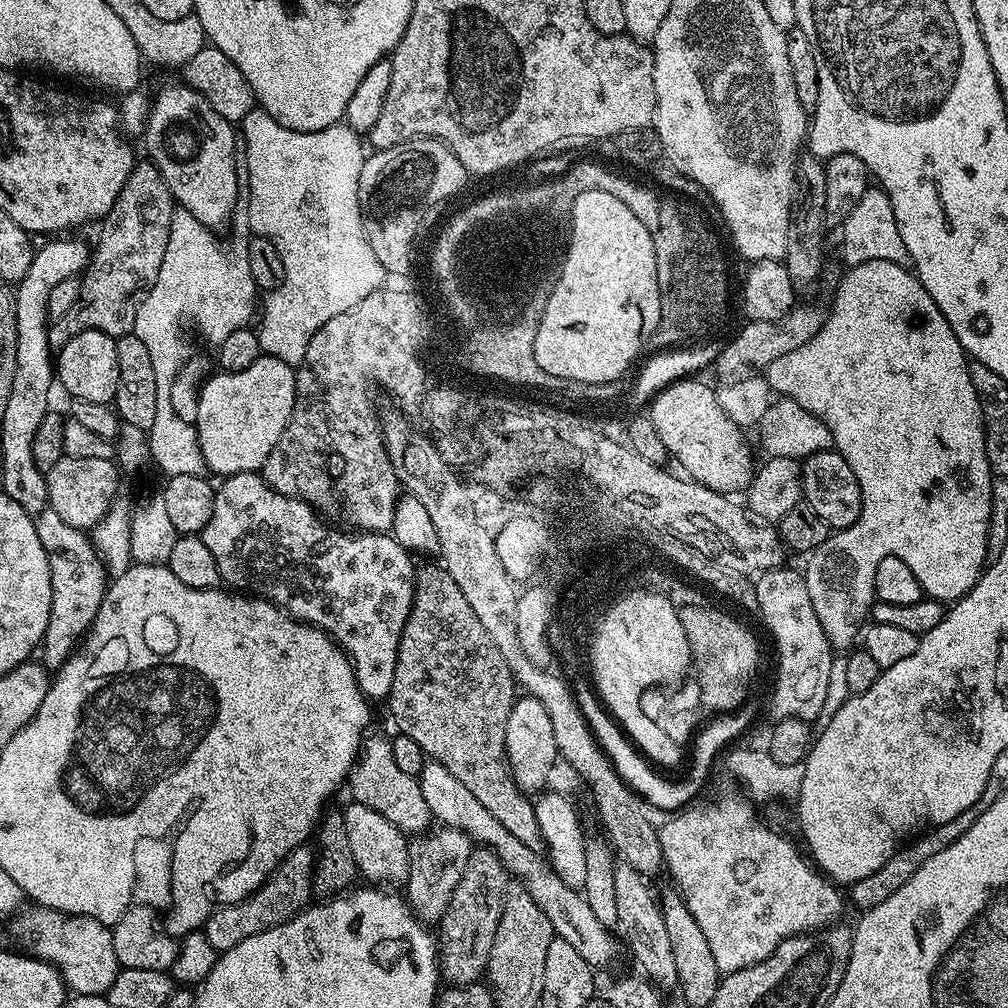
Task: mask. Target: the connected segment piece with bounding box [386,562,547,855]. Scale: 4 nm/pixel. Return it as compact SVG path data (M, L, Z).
M428 562L417 569L415 598L412 610L407 616L403 636L399 640L398 658L395 662L394 679L386 697L386 705L396 730L412 738L425 755L437 764L446 766L450 774L462 782L462 786L474 795L482 806L497 818L514 838L524 842L534 853L543 855L547 848L538 826L535 803L520 791L512 779L506 754L506 722L509 721L518 692L512 671L502 657L490 634L483 628L482 622L470 602L458 587L443 565Z

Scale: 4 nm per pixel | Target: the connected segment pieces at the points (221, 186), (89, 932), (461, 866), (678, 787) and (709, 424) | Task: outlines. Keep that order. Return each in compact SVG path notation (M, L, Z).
M183 82L168 84L160 88L150 100L148 121L142 133L144 148L148 151L147 159L162 174L170 190L173 201L181 209L189 211L209 229L220 230L232 219L236 201L242 196L242 176L236 173L238 168L238 132L237 129L202 95L189 88Z
M41 904L27 907L21 907L10 920L12 936L21 944L19 947L27 955L55 966L73 993L82 996L107 994L121 970L118 954L114 952L111 927L94 918L68 916L53 908L43 908Z
M447 826L433 827L409 843L406 899L412 913L425 925L435 925L446 914L446 906L450 906L458 882L462 882L462 870L466 870L473 847L473 840L465 832Z
M747 697L741 704L737 705L734 710L724 712L709 719L695 734L690 748L690 768L686 777L672 781L657 772L659 772L632 744L631 739L625 734L624 730L615 721L612 714L605 707L583 709L584 717L599 745L602 747L605 755L609 757L618 775L639 794L642 800L649 807L656 807L665 812L676 812L687 807L703 788L712 764L718 754L723 753L736 738L740 737L757 718L760 712L760 704Z
M700 378L677 380L658 393L650 405L650 415L669 457L677 460L691 479L715 492L743 493L752 482L752 448L744 437L745 429L722 410L717 393Z

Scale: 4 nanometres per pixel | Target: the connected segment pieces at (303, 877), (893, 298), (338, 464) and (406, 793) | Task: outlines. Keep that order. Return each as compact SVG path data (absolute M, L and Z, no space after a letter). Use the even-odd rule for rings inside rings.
M308 846L295 848L257 892L251 892L245 900L225 903L213 911L202 931L206 942L217 954L238 946L238 942L246 942L246 938L254 938L254 934L262 934L262 930L290 922L309 907L314 896L312 879L317 858L317 853L310 849Z
M871 260L861 264L853 264L847 269L845 276L839 277L835 285L836 297L832 300L832 309L827 309L824 324L810 338L806 346L798 346L798 350L790 350L790 354L782 354L782 358L774 358L766 369L766 379L777 397L793 399L798 406L804 408L812 416L817 416L829 427L833 435L835 451L850 462L850 470L854 470L854 478L858 478L858 486L862 490L862 510L858 518L848 528L833 531L826 542L812 549L807 557L808 565L802 568L806 590L810 590L810 602L814 602L814 614L818 614L818 622L822 622L822 630L828 636L833 649L848 650L857 643L866 621L869 619L873 604L877 603L874 590L874 574L878 574L878 562L882 558L902 558L910 570L914 570L914 578L918 578L920 591L925 597L941 602L955 602L968 593L980 573L986 567L990 553L988 548L989 532L992 528L992 484L994 473L986 458L986 438L984 437L984 412L980 408L980 395L974 390L970 360L964 347L958 342L954 330L950 330L950 322L938 310L934 298L922 286L915 271L903 264Z
M358 302L358 306L346 310L346 314L330 318L330 322L310 338L306 358L302 358L295 371L294 410L290 410L290 422L286 422L278 446L270 450L262 469L264 481L270 487L305 500L325 521L364 534L384 534L391 529L402 485L384 449L382 424L378 416L376 420L376 408L372 405L372 380L404 404L419 405L423 401L426 380L424 382L420 351L424 348L424 326L426 316L416 316L414 312L406 312L406 308L392 312L392 302Z
M371 736L363 741L356 763L348 773L346 788L352 791L351 799L362 806L370 806L370 810L378 810L382 818L394 822L394 826L398 826L402 833L423 833L433 823L433 819L430 806L426 806L426 798L422 798L419 779L406 774L397 765L392 740L388 736Z

